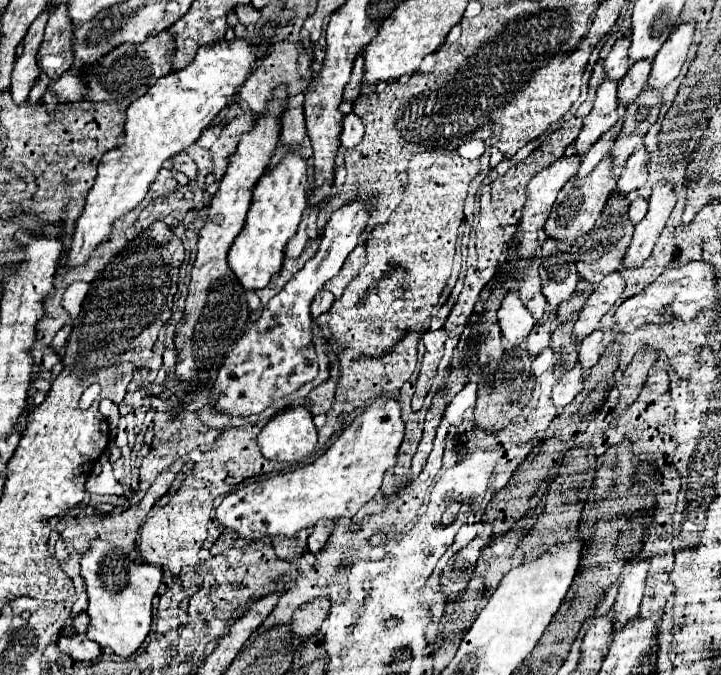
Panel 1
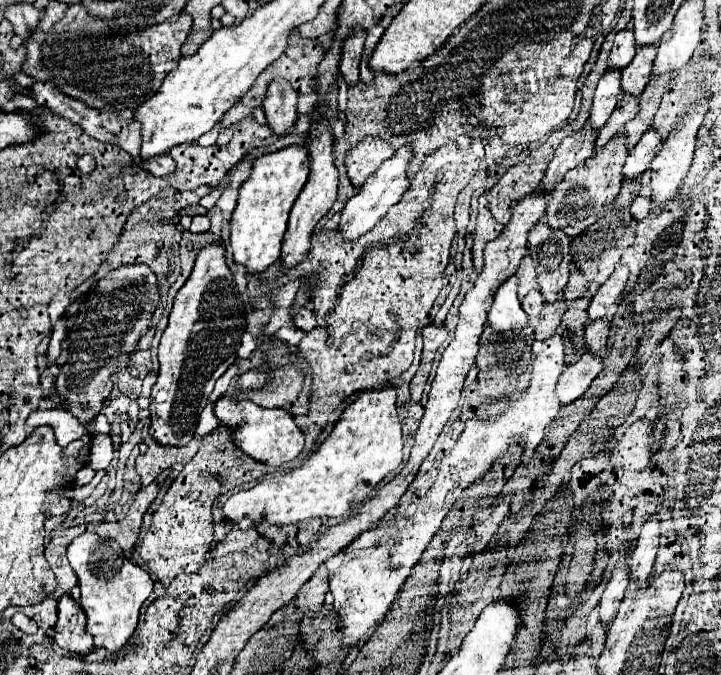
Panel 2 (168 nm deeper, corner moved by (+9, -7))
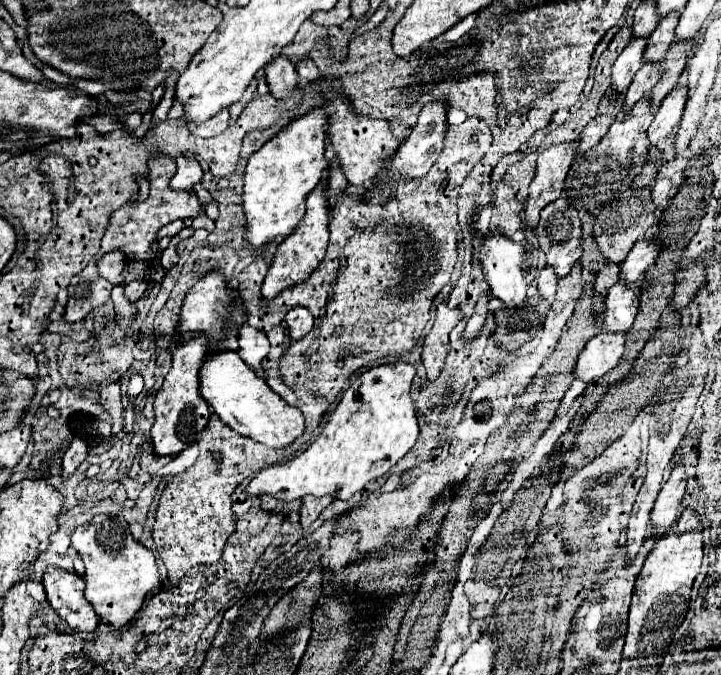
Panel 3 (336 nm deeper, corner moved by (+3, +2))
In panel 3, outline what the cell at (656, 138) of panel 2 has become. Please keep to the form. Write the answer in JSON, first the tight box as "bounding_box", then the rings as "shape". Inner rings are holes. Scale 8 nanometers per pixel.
{"bounding_box":[646,86,688,146],"shape":[[[676,86],[664,100],[662,106],[658,108],[646,136],[650,146],[654,146],[656,142],[660,142],[662,138],[674,134],[674,130],[678,130],[678,122],[682,118],[682,110],[684,110],[684,102],[688,96],[688,88],[686,86]]]}

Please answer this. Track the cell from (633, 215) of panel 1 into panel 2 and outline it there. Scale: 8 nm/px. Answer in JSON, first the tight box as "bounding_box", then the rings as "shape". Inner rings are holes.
{"bounding_box":[630,197,652,221],"shape":[[[636,197],[634,199],[634,203],[630,205],[630,213],[632,213],[632,217],[636,219],[636,221],[642,221],[648,213],[650,213],[650,205],[652,205],[652,201],[650,201],[650,197]]]}

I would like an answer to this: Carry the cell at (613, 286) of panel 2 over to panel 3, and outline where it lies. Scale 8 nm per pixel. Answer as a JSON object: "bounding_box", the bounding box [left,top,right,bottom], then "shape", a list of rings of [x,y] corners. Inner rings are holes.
{"bounding_box":[618,240,660,284],"shape":[[[638,240],[636,246],[628,252],[626,260],[620,264],[618,282],[624,282],[624,284],[636,282],[648,270],[648,266],[656,260],[658,252],[660,252],[660,248],[654,242]]]}

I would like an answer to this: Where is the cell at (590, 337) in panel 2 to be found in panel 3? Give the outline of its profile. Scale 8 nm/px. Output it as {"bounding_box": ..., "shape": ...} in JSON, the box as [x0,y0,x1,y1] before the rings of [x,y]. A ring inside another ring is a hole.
{"bounding_box":[604,278,642,332],"shape":[[[642,278],[630,286],[614,284],[606,296],[606,314],[604,328],[610,332],[630,330],[634,316],[638,312],[638,296],[642,288]]]}

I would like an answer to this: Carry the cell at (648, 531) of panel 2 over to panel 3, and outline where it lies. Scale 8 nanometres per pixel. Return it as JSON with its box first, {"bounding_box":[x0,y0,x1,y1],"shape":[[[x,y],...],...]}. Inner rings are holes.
{"bounding_box":[650,468,686,536],"shape":[[[674,468],[668,476],[668,480],[664,482],[656,502],[654,502],[654,508],[650,512],[650,522],[652,522],[652,532],[658,536],[662,536],[662,532],[672,526],[678,518],[678,512],[680,512],[680,500],[682,500],[682,494],[684,494],[684,488],[686,488],[686,482],[684,482],[686,474],[682,468]]]}

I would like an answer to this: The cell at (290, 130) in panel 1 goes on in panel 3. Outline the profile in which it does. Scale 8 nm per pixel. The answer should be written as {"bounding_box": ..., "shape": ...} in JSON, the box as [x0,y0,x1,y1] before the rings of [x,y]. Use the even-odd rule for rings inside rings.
{"bounding_box":[266,58,298,100],"shape":[[[276,58],[266,66],[266,82],[270,88],[270,94],[278,100],[288,100],[298,84],[298,72],[292,62],[286,62],[286,58]]]}

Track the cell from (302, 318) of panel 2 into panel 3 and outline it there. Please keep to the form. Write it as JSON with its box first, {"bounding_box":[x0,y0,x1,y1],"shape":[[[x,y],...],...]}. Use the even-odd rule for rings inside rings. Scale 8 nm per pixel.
{"bounding_box":[286,308,314,340],"shape":[[[292,308],[288,314],[286,314],[286,326],[290,330],[290,336],[292,340],[300,340],[302,336],[306,336],[310,330],[312,330],[312,324],[314,324],[314,318],[310,314],[308,308]]]}

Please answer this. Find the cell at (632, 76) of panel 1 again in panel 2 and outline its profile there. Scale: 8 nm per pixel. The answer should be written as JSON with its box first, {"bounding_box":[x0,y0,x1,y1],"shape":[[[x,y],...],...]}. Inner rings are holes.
{"bounding_box":[622,47,656,95],"shape":[[[640,47],[628,67],[622,69],[622,89],[628,95],[640,95],[652,77],[656,47]]]}

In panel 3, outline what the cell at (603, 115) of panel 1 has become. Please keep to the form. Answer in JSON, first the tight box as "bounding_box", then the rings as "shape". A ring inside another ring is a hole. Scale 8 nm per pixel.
{"bounding_box":[612,38,646,92],"shape":[[[638,38],[632,40],[622,54],[616,58],[614,66],[612,66],[612,88],[616,92],[624,92],[628,88],[628,84],[632,82],[634,74],[638,72],[638,68],[644,64],[642,60],[642,52],[646,48],[646,40]]]}

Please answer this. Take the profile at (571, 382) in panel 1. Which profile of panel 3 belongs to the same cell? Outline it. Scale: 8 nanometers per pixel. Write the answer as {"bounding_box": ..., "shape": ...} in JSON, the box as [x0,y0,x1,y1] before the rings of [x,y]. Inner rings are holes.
{"bounding_box":[572,332,624,382],"shape":[[[602,332],[594,336],[580,352],[572,376],[582,382],[596,382],[610,372],[624,352],[624,334]]]}

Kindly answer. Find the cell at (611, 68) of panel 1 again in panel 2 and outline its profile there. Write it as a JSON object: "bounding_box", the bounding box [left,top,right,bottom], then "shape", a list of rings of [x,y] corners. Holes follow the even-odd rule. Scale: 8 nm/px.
{"bounding_box":[608,25,636,69],"shape":[[[628,25],[616,33],[614,47],[608,57],[608,67],[610,69],[624,69],[632,61],[634,55],[636,55],[636,43],[634,43],[634,35],[632,35],[632,25]]]}

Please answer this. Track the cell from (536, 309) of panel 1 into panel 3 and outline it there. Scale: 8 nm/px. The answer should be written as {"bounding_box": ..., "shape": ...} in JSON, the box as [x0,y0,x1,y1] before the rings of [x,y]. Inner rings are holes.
{"bounding_box":[536,266,558,300],"shape":[[[546,266],[546,268],[540,272],[540,276],[536,278],[538,296],[542,296],[542,298],[546,298],[546,300],[554,298],[554,294],[556,294],[556,282],[558,282],[558,278],[556,278],[554,270],[550,270],[550,266]]]}

